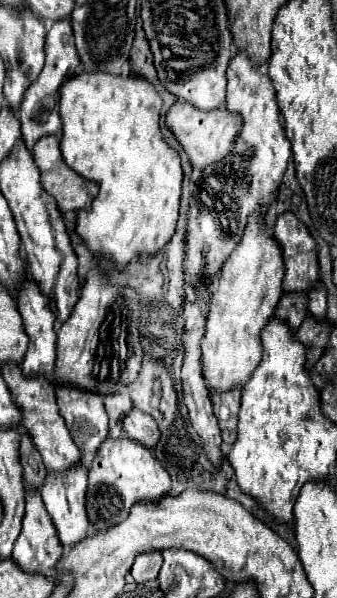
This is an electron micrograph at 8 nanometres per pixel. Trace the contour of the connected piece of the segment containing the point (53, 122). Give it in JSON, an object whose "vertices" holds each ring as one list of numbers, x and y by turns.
{"vertices":[[59,20,53,24,53,28,47,32,45,42,45,66,39,74,39,78,27,88,23,102,19,106,19,122,21,122,21,134,29,150,35,146,35,142,45,134,59,134,61,132,61,118,59,118,59,98,61,98,61,86,67,82,67,74,75,74,79,66,79,56,75,54,75,42,71,34,71,24,67,20]]}

